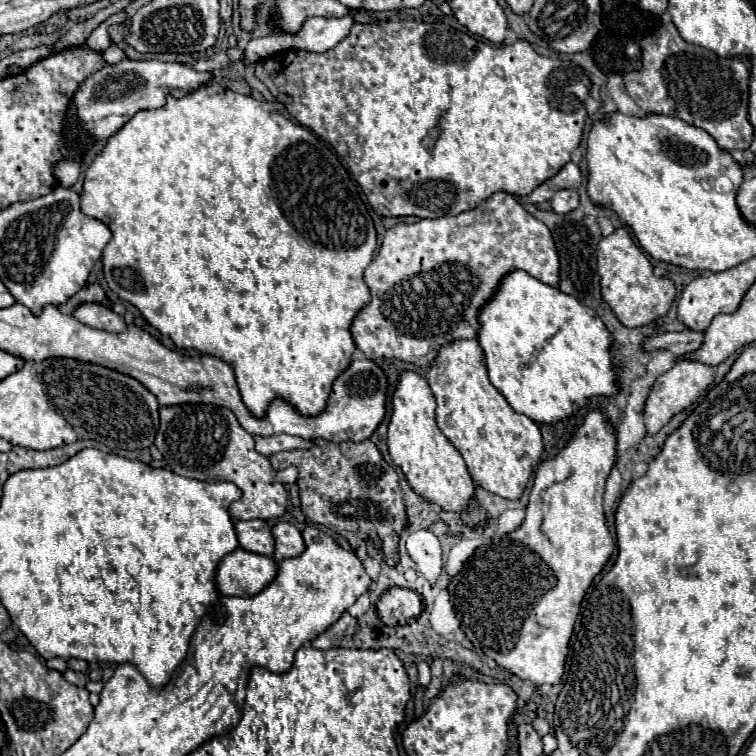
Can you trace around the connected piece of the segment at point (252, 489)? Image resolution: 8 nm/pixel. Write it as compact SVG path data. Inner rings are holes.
M202 403L160 407L160 427L154 445L164 455L168 467L178 475L206 481L232 481L242 491L242 499L230 505L230 515L236 521L278 519L286 511L288 493L284 485L274 481L276 471L268 457L256 453L252 435L240 427L230 409Z

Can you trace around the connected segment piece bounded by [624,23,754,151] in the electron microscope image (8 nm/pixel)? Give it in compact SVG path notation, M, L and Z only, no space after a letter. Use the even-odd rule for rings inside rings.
M672 23L660 25L654 33L642 37L638 41L642 49L642 69L624 75L624 84L628 95L634 99L634 103L644 109L646 113L664 113L678 117L694 127L704 129L708 135L712 135L720 149L724 151L744 151L750 147L754 131L748 121L748 67L742 59L736 57L720 57L714 51L708 51L704 47L696 47L680 37L676 27Z

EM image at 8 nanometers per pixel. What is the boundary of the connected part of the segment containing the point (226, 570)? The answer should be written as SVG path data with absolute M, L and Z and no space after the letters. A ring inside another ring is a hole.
M234 549L216 569L216 589L220 595L252 597L260 593L276 575L276 561L266 555Z

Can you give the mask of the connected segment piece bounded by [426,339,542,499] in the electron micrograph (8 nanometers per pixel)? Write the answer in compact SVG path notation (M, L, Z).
M476 339L448 341L428 365L426 379L436 397L436 421L466 461L468 473L478 487L504 499L520 499L528 477L542 457L542 435L538 425L516 413L504 395L488 381L482 349Z

